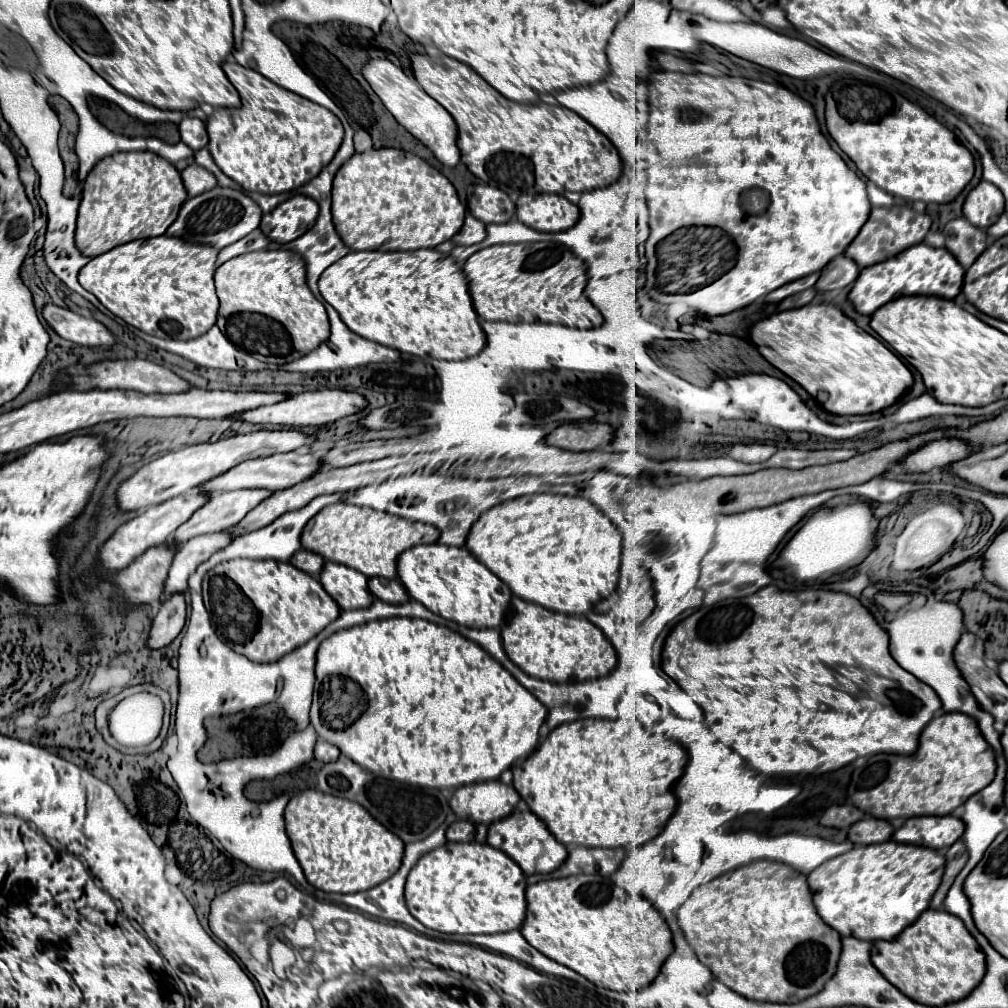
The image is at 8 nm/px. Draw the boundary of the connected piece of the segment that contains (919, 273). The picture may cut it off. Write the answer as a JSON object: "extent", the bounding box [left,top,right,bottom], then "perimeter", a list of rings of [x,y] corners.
{"extent":[849,243,963,315],"perimeter":[[[919,243],[887,259],[885,263],[861,269],[859,277],[853,283],[853,289],[849,291],[849,301],[861,315],[871,315],[887,301],[903,295],[937,295],[943,299],[955,299],[961,291],[963,275],[963,267],[959,267],[959,261],[947,249],[935,249]]]}

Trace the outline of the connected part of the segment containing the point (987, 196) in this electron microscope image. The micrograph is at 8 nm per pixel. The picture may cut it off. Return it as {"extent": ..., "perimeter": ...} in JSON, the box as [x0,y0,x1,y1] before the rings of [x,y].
{"extent":[963,181,1005,227],"perimeter":[[[981,181],[977,187],[971,189],[963,203],[963,217],[975,223],[975,227],[991,227],[999,215],[1003,213],[1005,199],[1003,193],[987,181]]]}

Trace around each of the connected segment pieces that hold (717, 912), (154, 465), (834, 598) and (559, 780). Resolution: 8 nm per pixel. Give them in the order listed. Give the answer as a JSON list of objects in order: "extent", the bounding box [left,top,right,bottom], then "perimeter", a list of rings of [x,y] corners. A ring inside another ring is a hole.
[{"extent":[677,861,841,1003],"perimeter":[[[755,861],[697,887],[683,907],[679,907],[677,921],[699,961],[705,963],[723,985],[753,1001],[797,1003],[819,993],[837,971],[841,939],[819,919],[807,877],[783,863]]]},{"extent":[115,431,307,511],"perimeter":[[[255,431],[247,435],[235,435],[229,439],[219,439],[213,443],[199,443],[191,445],[173,453],[167,453],[163,457],[153,459],[151,463],[143,465],[137,473],[133,473],[129,479],[125,479],[119,489],[115,491],[117,507],[119,511],[141,511],[151,505],[159,505],[175,495],[181,495],[185,491],[191,491],[199,487],[203,481],[213,479],[221,475],[223,471],[229,471],[237,463],[243,463],[247,459],[257,457],[269,457],[275,453],[293,451],[301,445],[307,445],[307,435],[299,431]]]},{"extent":[661,585,941,775],"perimeter":[[[767,585],[757,593],[741,599],[725,599],[711,607],[703,605],[693,615],[679,621],[665,639],[663,653],[661,653],[661,667],[663,671],[689,695],[693,701],[703,709],[705,721],[711,733],[737,751],[753,769],[767,775],[825,775],[837,771],[851,761],[875,753],[893,753],[893,755],[911,755],[919,747],[919,735],[923,727],[933,719],[935,711],[941,709],[941,701],[937,693],[901,669],[895,659],[889,655],[889,637],[887,633],[875,623],[871,613],[851,595],[837,593],[837,591],[781,591],[775,585]],[[891,689],[897,689],[897,703],[887,695]]]},{"extent":[511,719,687,849],"perimeter":[[[633,719],[563,723],[525,761],[511,767],[513,787],[559,843],[635,849],[667,825],[677,803],[673,789],[687,763],[687,751],[669,737],[635,735],[647,733]]]}]

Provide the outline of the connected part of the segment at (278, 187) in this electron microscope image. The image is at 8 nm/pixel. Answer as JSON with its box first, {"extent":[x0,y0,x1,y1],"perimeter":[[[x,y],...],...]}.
{"extent":[207,63,343,195],"perimeter":[[[225,63],[223,71],[237,87],[241,107],[215,109],[207,121],[207,149],[227,177],[237,181],[245,191],[275,195],[299,189],[331,163],[343,143],[339,117],[239,63]]]}

